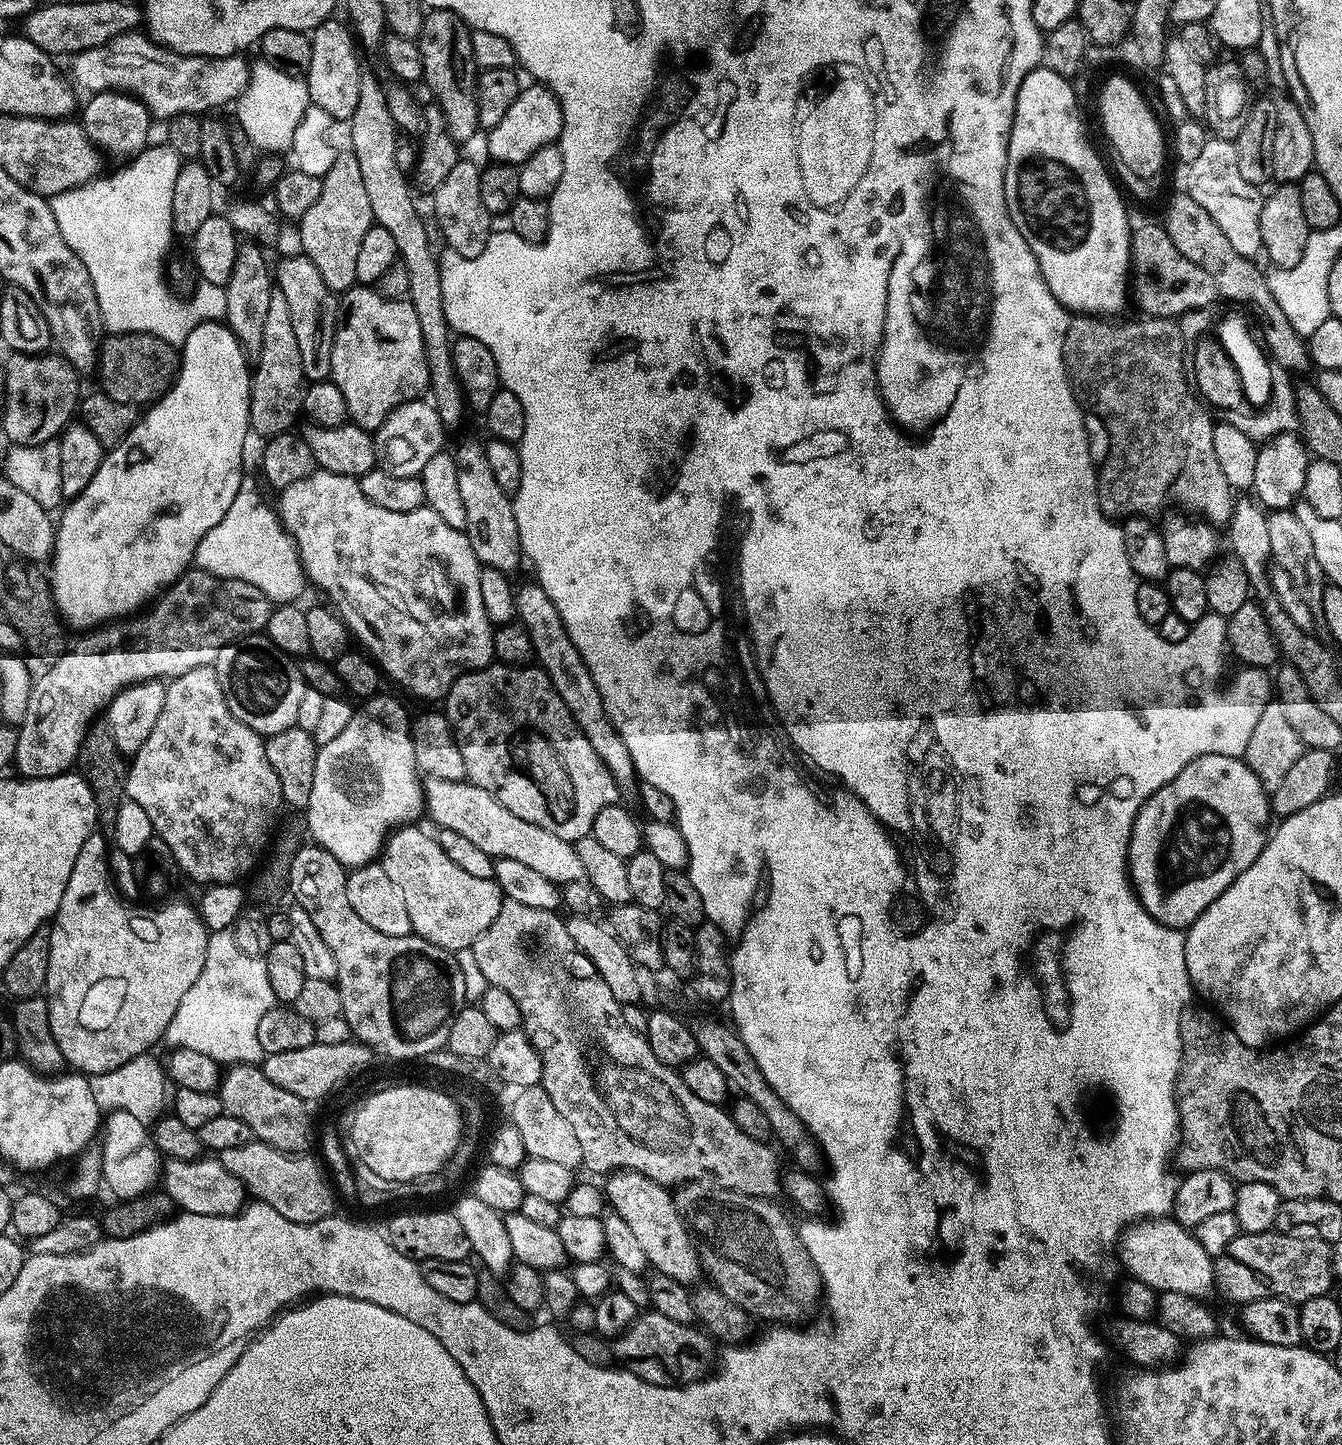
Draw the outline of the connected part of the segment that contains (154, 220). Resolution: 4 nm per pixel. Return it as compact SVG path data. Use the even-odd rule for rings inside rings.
M165 142L153 143L136 155L121 172L113 176L105 175L97 178L91 184L83 184L71 188L62 194L51 197L54 222L58 222L58 230L78 254L78 258L86 266L90 274L90 282L94 286L94 294L98 298L101 325L110 334L117 332L141 332L154 338L162 338L162 342L173 346L183 345L190 330L199 324L220 322L226 314L226 294L219 284L197 283L189 300L175 300L164 285L164 272L160 267L168 256L168 247L174 241L171 226L171 198L175 178L182 165L182 159Z

